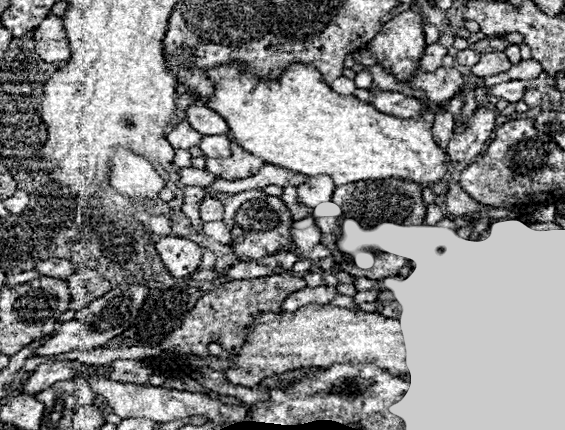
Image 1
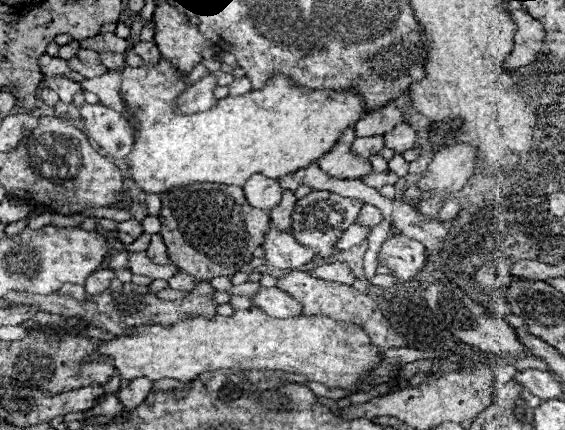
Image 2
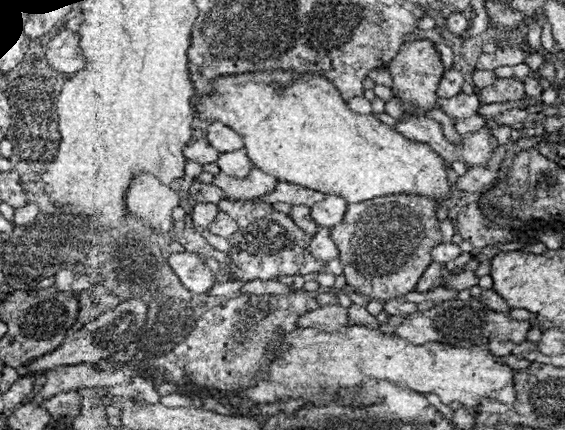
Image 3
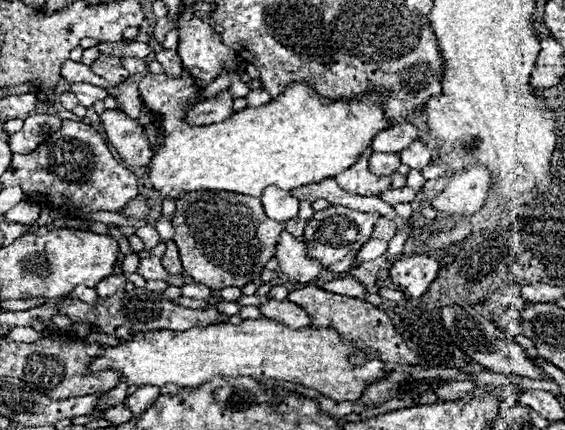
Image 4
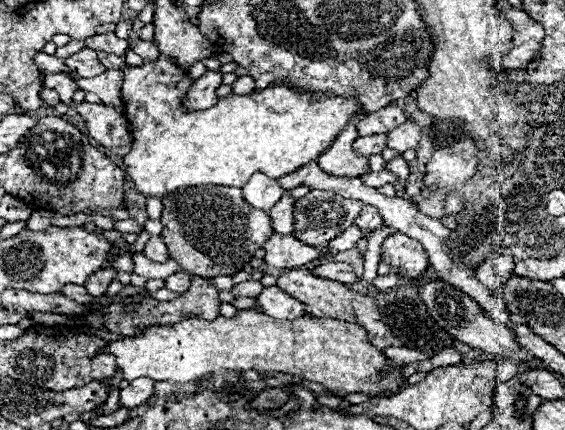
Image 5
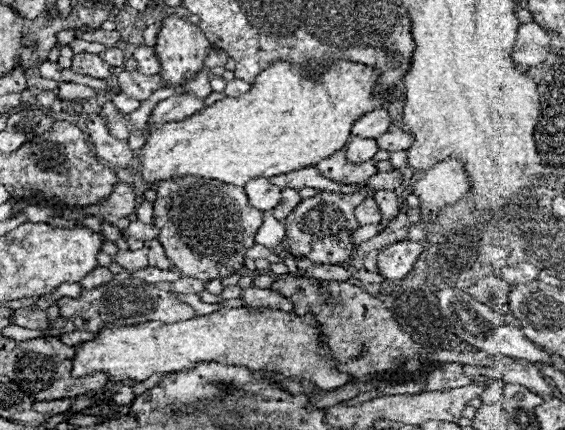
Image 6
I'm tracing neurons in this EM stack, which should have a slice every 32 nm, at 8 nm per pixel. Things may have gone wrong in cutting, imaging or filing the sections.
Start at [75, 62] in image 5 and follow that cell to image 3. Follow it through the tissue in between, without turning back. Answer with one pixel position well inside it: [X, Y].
[504, 91]

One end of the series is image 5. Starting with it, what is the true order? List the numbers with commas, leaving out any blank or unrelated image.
5, 2, 4, 1, 6, 3

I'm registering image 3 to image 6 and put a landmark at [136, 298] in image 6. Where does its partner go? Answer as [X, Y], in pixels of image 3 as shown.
[451, 320]

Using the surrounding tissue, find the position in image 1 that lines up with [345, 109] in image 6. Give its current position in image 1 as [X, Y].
[235, 107]

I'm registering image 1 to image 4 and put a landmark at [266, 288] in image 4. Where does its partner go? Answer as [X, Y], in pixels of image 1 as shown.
[325, 275]

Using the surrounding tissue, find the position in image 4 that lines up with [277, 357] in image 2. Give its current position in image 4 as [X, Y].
[287, 369]

